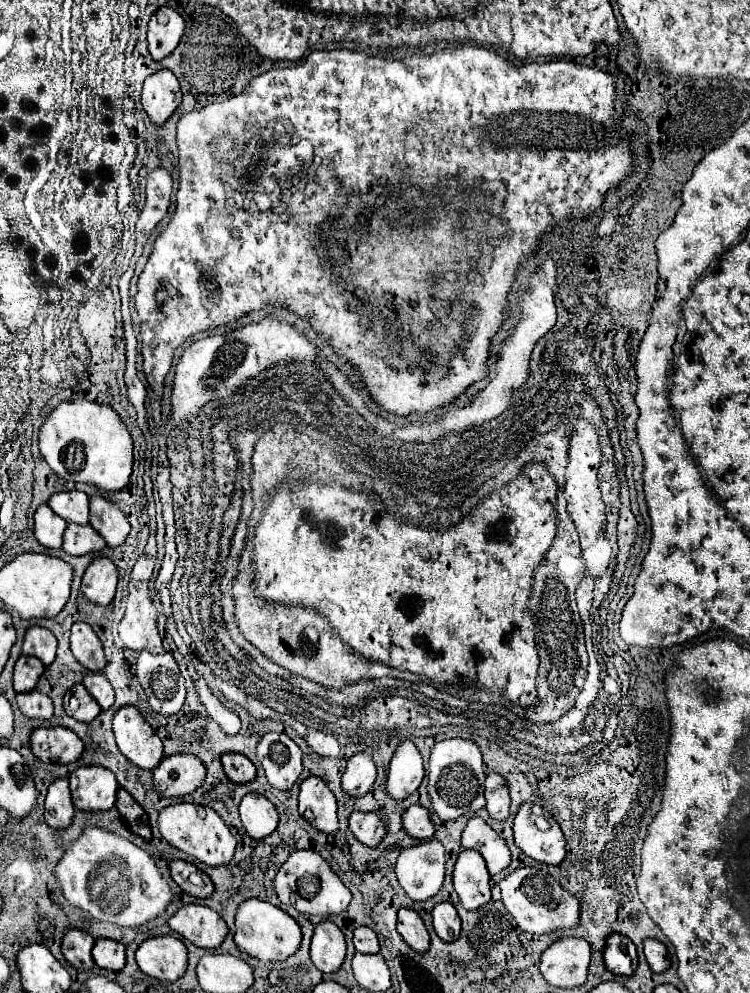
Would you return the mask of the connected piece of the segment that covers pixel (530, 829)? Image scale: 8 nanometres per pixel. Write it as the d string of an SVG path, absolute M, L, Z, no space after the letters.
M523 803L513 819L515 845L531 859L559 865L565 857L565 837L559 823L537 803Z

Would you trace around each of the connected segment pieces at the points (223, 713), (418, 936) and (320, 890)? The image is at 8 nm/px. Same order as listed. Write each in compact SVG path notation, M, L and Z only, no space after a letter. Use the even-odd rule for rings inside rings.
M199 677L195 681L195 689L197 689L197 695L201 699L201 703L207 707L207 713L211 715L211 719L227 733L227 735L235 735L239 729L241 729L241 721L239 721L239 715L233 711L233 709L227 709L213 693L211 689L207 687L205 679Z
M403 907L399 911L397 931L401 933L401 937L405 939L405 943L411 949L415 949L419 953L425 953L429 949L429 933L427 933L423 919L417 915L417 911Z
M297 849L289 855L289 859L283 863L275 877L275 891L281 903L293 905L299 913L307 915L339 915L349 907L351 901L351 891L331 871L329 863L311 849Z

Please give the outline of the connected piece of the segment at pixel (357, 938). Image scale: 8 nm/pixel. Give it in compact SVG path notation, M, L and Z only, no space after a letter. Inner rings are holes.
M357 927L353 933L353 945L359 953L379 953L379 941L373 929Z

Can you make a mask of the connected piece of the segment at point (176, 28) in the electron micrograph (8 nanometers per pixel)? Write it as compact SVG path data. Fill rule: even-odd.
M171 7L157 9L149 19L149 53L155 61L165 59L177 47L185 29L183 17Z

